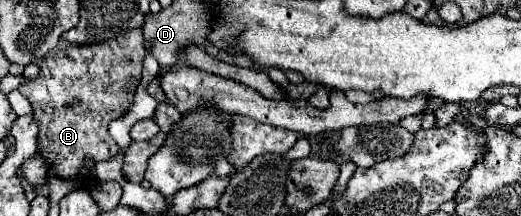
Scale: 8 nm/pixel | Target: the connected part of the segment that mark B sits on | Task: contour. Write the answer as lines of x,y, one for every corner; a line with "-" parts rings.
141,28
127,32
125,36
111,38
101,44
85,44
85,46
67,46
63,50
57,50
55,56
55,70
41,70
39,76
27,84
21,84
17,90
31,102
33,108
33,120
39,126
39,138
37,138
37,154
49,162
47,178
59,178
69,180
73,178
79,168
83,166
85,156
91,156
93,160
101,162
117,154
117,144
107,132
107,126
111,120
123,116
129,106
133,104
135,90
141,82
141,70
143,70
143,32

